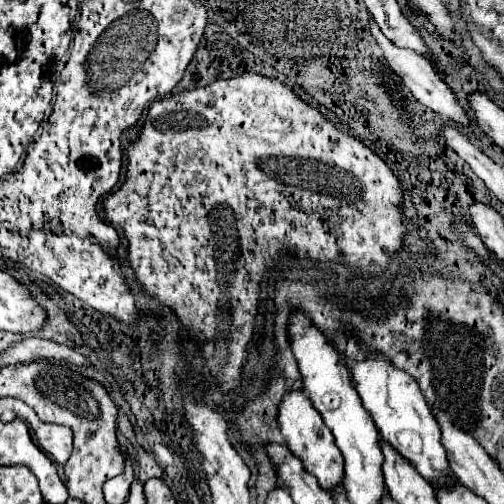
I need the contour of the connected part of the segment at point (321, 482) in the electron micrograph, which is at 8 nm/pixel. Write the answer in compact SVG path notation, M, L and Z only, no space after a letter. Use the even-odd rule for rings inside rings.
M288 392L284 396L280 404L278 424L286 440L286 446L296 458L302 460L304 470L318 478L318 486L322 486L322 490L328 490L328 492L334 490L342 482L342 476L344 476L344 458L338 446L334 444L334 436L330 434L328 426L324 426L322 416L318 414L318 410L314 410L314 406L308 402L304 392Z

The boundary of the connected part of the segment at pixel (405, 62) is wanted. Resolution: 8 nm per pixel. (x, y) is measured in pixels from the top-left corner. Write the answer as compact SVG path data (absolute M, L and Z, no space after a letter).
M370 18L370 32L372 32L372 36L376 38L378 46L382 48L388 68L400 76L402 84L410 88L410 92L414 94L414 98L416 98L420 104L424 104L424 106L428 106L430 110L434 110L442 120L448 120L448 122L454 122L454 124L462 124L462 126L466 126L466 124L470 122L468 116L466 116L466 112L458 106L458 102L456 102L452 90L442 82L442 78L436 74L432 62L428 62L428 58L424 58L422 54L418 54L418 52L414 52L414 50L398 48L392 40L388 40L388 38L382 34L382 30L380 30L380 26L374 22L374 18Z

